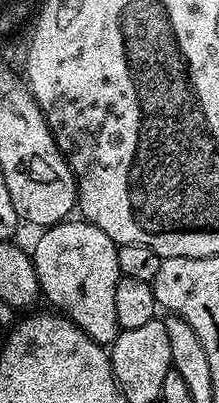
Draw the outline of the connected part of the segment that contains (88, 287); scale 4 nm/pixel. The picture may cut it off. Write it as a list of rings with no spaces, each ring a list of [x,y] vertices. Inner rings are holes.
[[[70,218],[42,232],[45,233],[37,245],[31,248],[42,297],[49,299],[60,315],[75,322],[91,340],[102,346],[112,345],[122,331],[115,315],[115,286],[122,277],[117,257],[119,245],[84,218]]]

